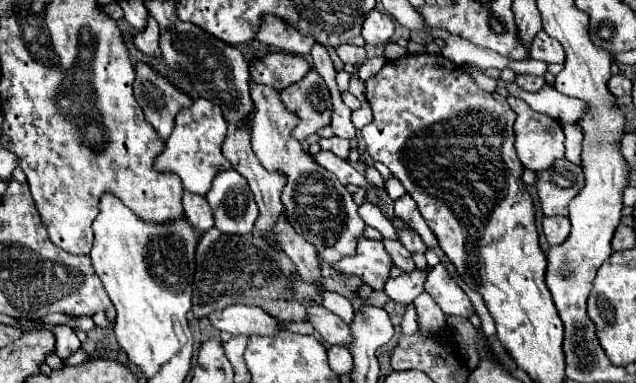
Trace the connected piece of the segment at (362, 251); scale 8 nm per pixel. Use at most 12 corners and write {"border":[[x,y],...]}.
{"border":[[357,239],[357,251],[333,269],[383,291],[393,261],[381,241]]}

